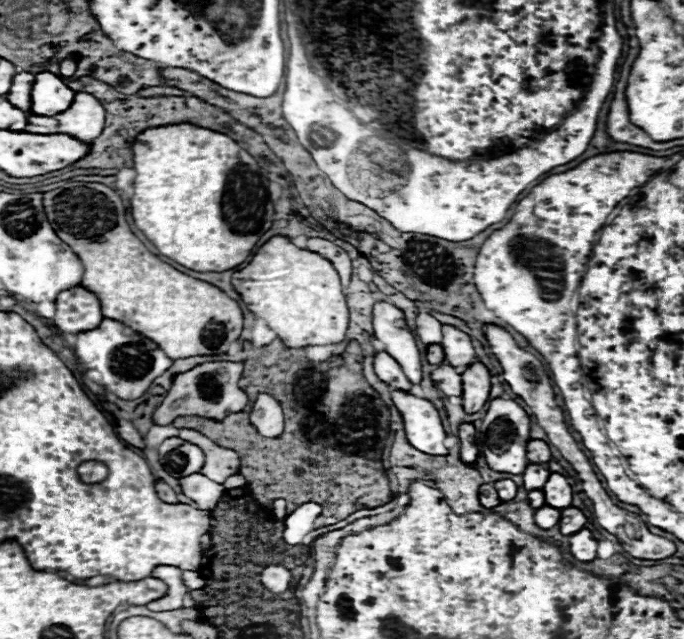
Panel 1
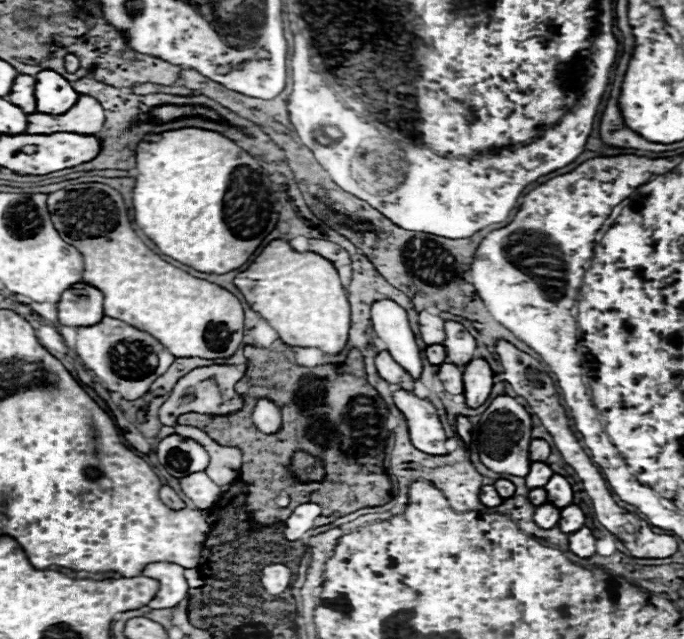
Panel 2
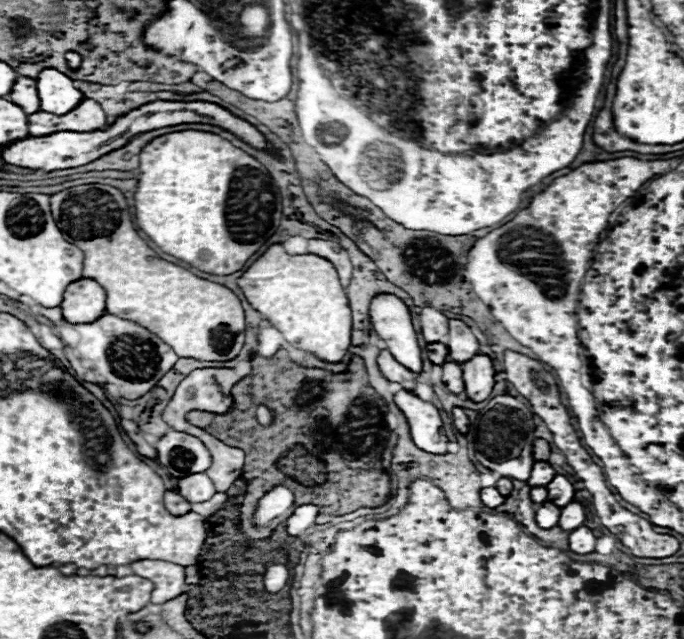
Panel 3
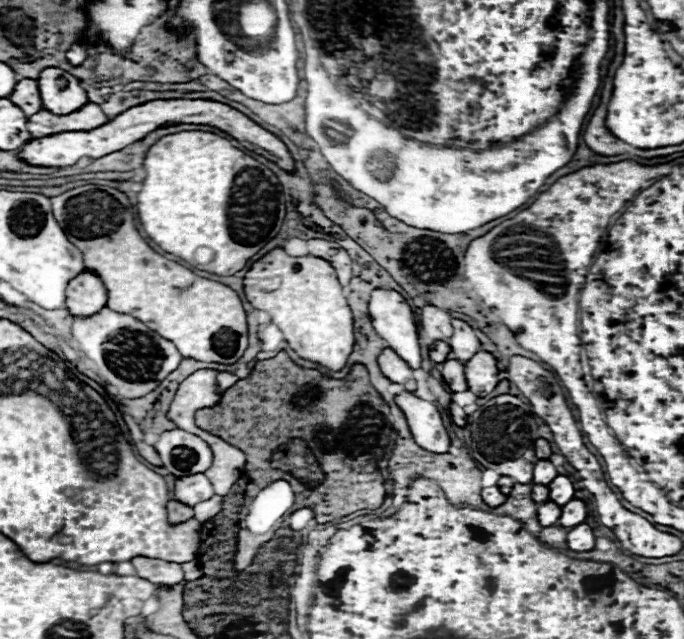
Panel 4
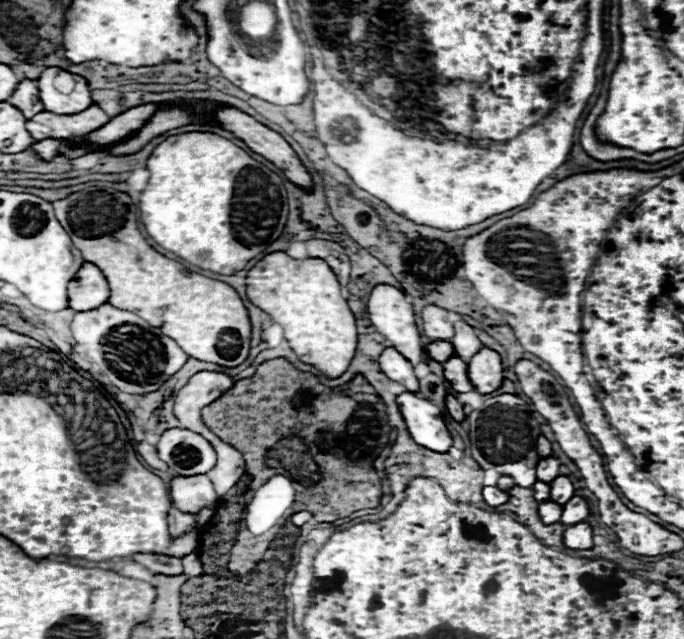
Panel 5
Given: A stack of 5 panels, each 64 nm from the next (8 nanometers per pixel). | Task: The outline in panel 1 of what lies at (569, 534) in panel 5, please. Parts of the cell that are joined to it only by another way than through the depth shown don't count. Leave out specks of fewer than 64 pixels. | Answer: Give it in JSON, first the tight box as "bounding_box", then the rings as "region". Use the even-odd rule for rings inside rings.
{"bounding_box":[570,528,596,562],"region":[[[582,528],[574,536],[570,536],[570,552],[580,562],[590,562],[596,558],[596,540],[588,528]]]}

